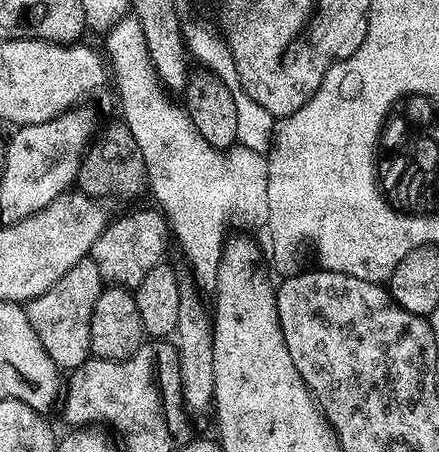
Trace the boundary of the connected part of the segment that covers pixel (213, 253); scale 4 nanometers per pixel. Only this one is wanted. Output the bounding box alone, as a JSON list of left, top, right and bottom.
[105,17,269,285]

